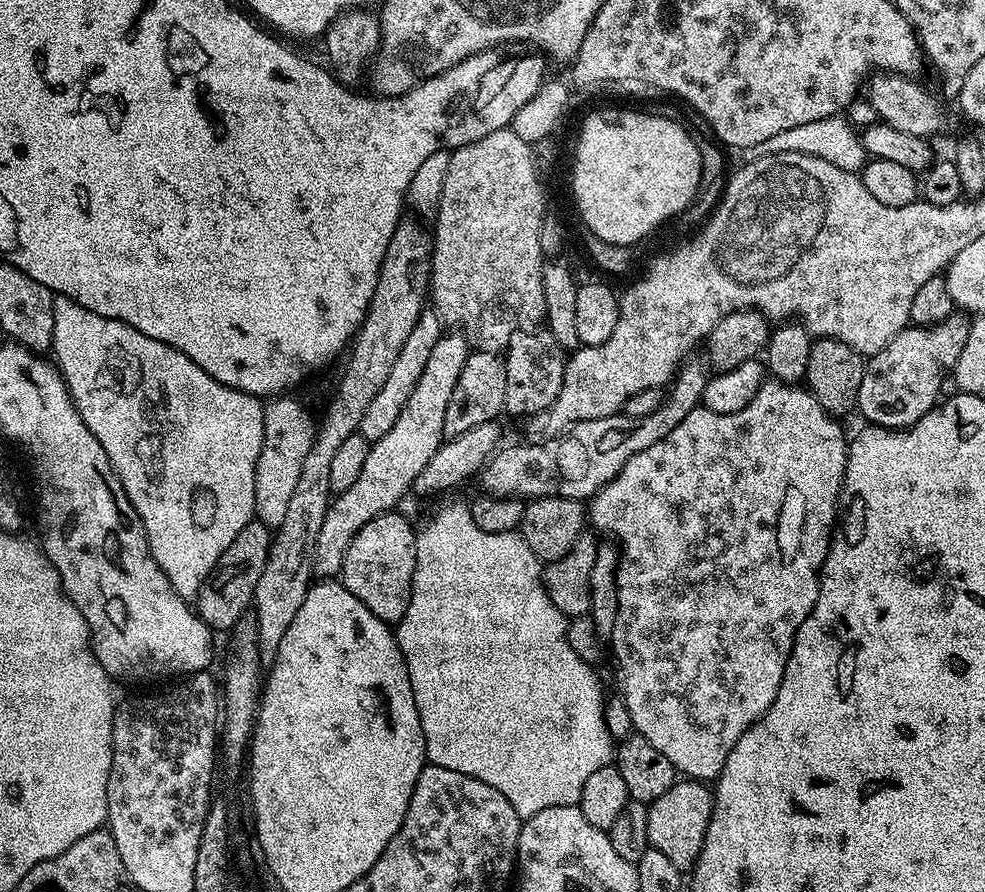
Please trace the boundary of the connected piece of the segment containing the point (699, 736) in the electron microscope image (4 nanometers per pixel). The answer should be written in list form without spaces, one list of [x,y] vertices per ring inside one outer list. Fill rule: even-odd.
[[[772,378],[761,386],[758,394],[754,394],[750,406],[738,410],[738,414],[714,414],[702,406],[686,414],[684,421],[672,433],[666,434],[662,442],[654,442],[654,446],[634,454],[634,458],[630,458],[620,473],[591,497],[587,505],[586,516],[591,527],[597,533],[605,532],[608,535],[605,537],[615,541],[620,549],[620,565],[616,571],[618,619],[614,621],[610,641],[611,655],[612,652],[616,655],[616,664],[620,667],[619,695],[626,710],[630,710],[635,735],[646,738],[654,750],[659,750],[676,767],[681,777],[701,782],[715,781],[722,766],[726,766],[730,750],[734,750],[734,742],[738,742],[750,725],[770,710],[778,694],[778,686],[782,686],[782,674],[786,674],[786,662],[790,658],[798,626],[802,626],[810,610],[814,610],[820,589],[820,567],[824,565],[838,523],[849,441],[840,424],[841,421],[831,416],[807,387]]]

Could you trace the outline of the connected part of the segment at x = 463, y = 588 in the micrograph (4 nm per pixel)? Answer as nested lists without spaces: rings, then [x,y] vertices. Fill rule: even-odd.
[[[444,504],[416,533],[416,565],[414,566],[414,582],[412,583],[412,593],[410,594],[410,602],[406,606],[406,614],[395,625],[394,631],[396,641],[402,650],[402,658],[406,662],[406,670],[410,674],[410,686],[414,690],[414,702],[418,706],[418,718],[422,722],[422,734],[424,735],[424,755],[427,763],[437,764],[438,766],[446,766],[446,770],[458,770],[458,774],[466,774],[470,778],[478,778],[478,782],[486,782],[486,786],[494,786],[494,790],[498,790],[498,794],[502,794],[506,798],[506,802],[510,802],[510,806],[514,806],[514,810],[520,815],[521,821],[530,819],[534,814],[539,814],[541,810],[550,810],[550,806],[570,806],[571,804],[579,805],[582,798],[582,786],[586,786],[586,781],[590,778],[590,774],[594,774],[594,770],[598,770],[602,766],[612,764],[614,760],[614,737],[610,734],[610,730],[606,726],[606,718],[604,717],[604,705],[606,703],[606,695],[600,689],[600,680],[596,677],[597,669],[593,665],[582,662],[582,658],[578,658],[578,654],[574,654],[574,650],[570,650],[570,642],[568,641],[568,621],[569,617],[562,614],[562,610],[558,610],[558,606],[554,606],[554,602],[550,602],[550,594],[546,594],[544,589],[544,577],[542,575],[542,561],[534,554],[534,550],[530,550],[530,546],[526,546],[524,537],[519,531],[507,532],[506,534],[486,534],[486,530],[481,530],[475,524],[474,518],[470,518],[470,510],[468,504]]]

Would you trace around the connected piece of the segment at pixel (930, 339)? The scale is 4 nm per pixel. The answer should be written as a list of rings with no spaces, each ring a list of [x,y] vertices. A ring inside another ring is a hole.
[[[964,314],[950,315],[930,328],[909,326],[885,348],[867,357],[856,399],[858,412],[868,419],[865,421],[878,428],[903,430],[935,408],[942,396],[940,387],[955,369],[962,346],[966,346],[969,327],[969,317]]]

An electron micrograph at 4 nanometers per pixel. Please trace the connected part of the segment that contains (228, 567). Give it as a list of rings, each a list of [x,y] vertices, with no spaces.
[[[253,518],[230,542],[230,546],[222,554],[216,571],[209,576],[208,581],[200,588],[194,598],[194,611],[202,618],[202,622],[217,633],[227,633],[235,629],[237,621],[243,619],[252,608],[254,586],[258,586],[258,578],[262,578],[262,570],[266,570],[266,558],[272,545],[273,533],[260,519]]]

